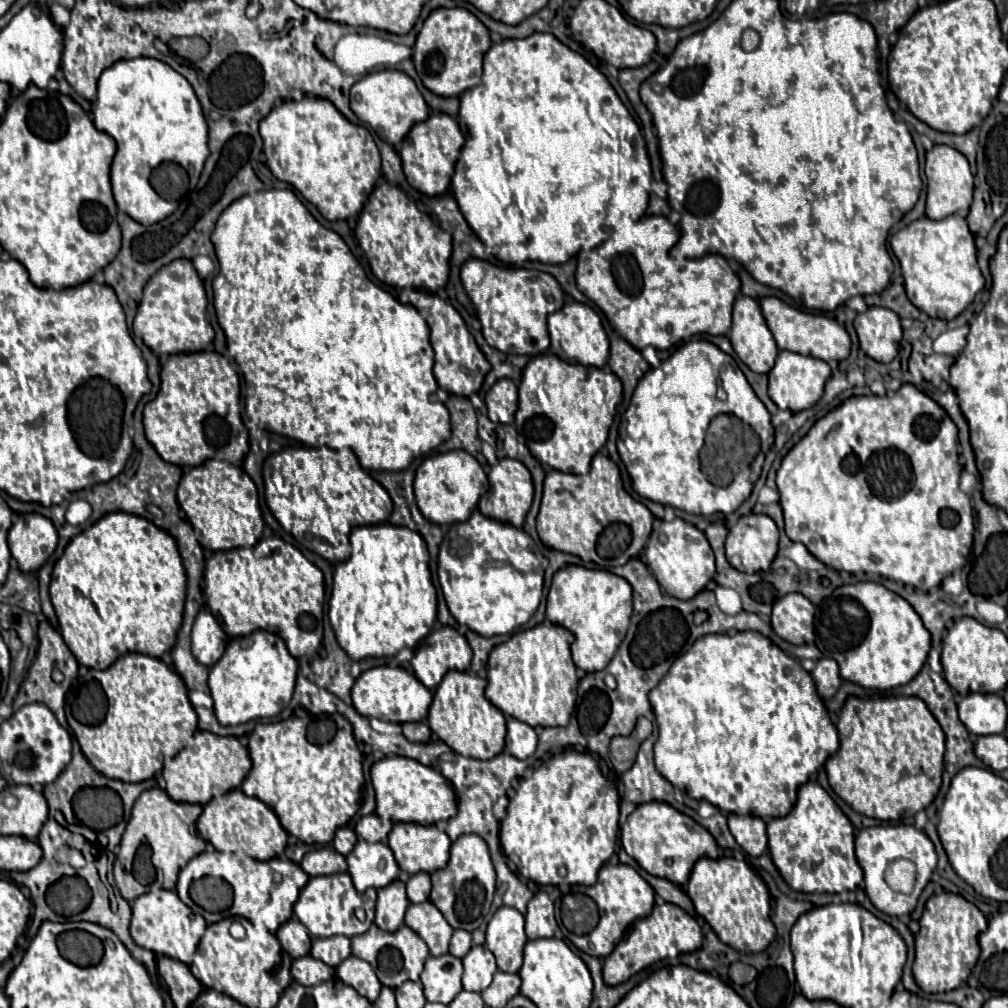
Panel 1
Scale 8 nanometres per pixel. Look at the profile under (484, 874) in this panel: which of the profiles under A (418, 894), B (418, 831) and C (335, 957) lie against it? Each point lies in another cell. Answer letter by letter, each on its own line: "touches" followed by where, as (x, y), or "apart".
A: touches (431, 886)
B: touches (447, 860)
C: apart

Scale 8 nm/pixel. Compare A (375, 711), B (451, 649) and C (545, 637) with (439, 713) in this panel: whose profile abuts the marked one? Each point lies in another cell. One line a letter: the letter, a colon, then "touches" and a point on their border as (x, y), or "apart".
A: touches (429, 706)
B: touches (448, 671)
C: touches (489, 699)

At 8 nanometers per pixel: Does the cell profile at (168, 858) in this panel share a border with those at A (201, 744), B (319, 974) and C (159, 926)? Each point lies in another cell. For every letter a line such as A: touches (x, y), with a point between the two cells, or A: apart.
A: touches (179, 801)
B: apart
C: touches (166, 889)

